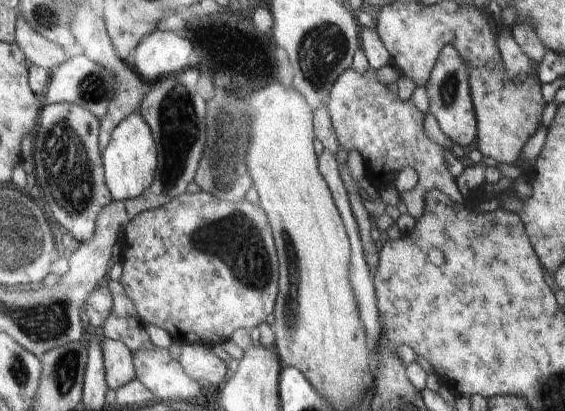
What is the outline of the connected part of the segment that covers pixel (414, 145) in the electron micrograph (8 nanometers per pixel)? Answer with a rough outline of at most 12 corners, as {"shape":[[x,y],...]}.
{"shape":[[369,68],[344,70],[326,103],[339,145],[357,150],[379,190],[406,166],[401,193],[466,204],[422,114]]}

